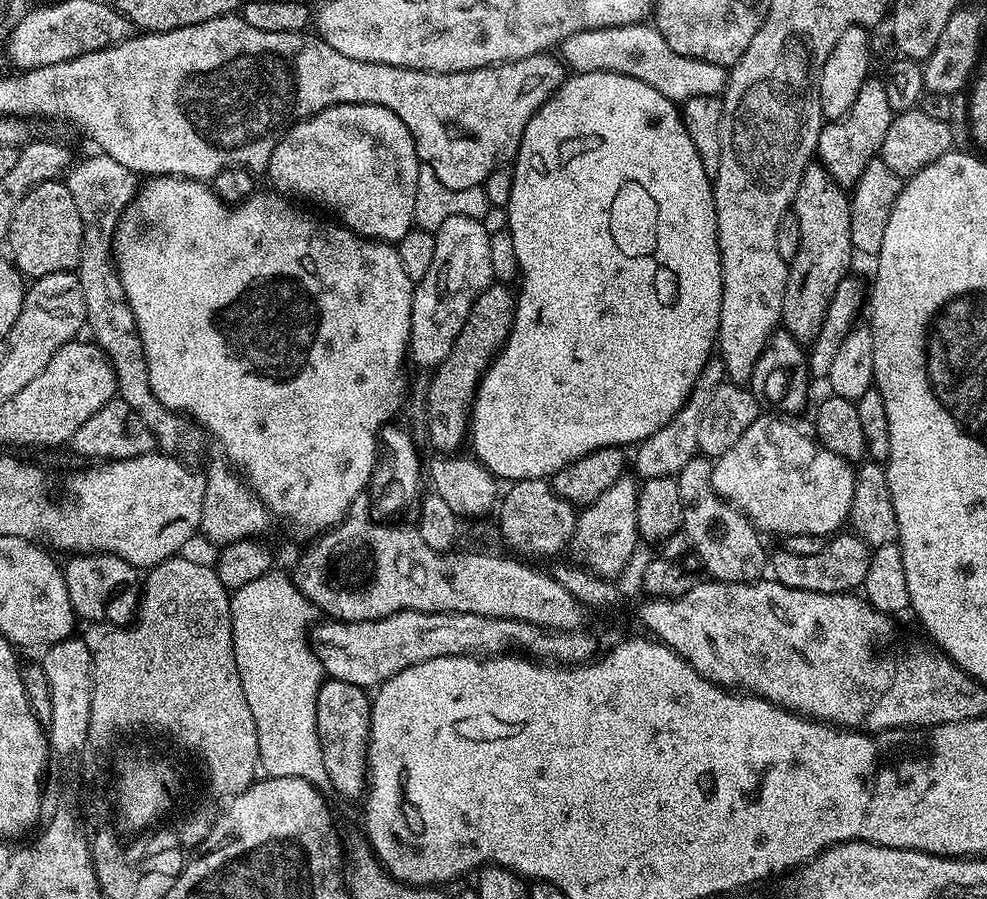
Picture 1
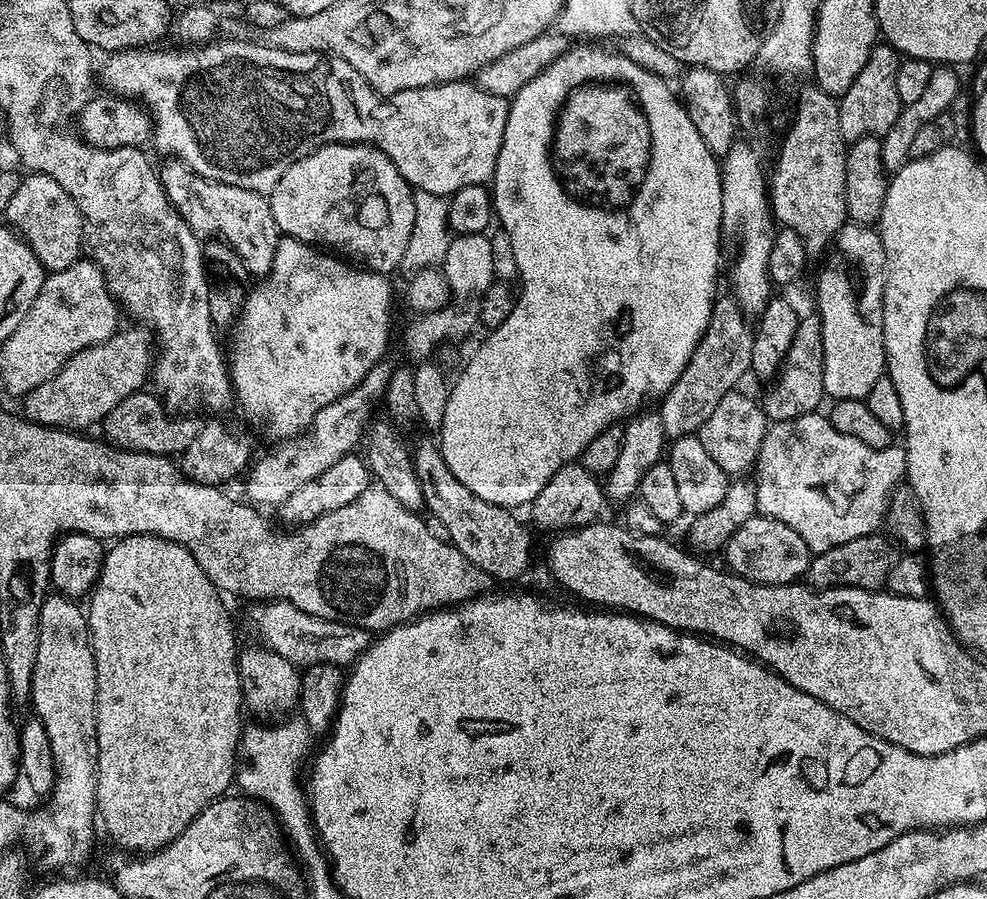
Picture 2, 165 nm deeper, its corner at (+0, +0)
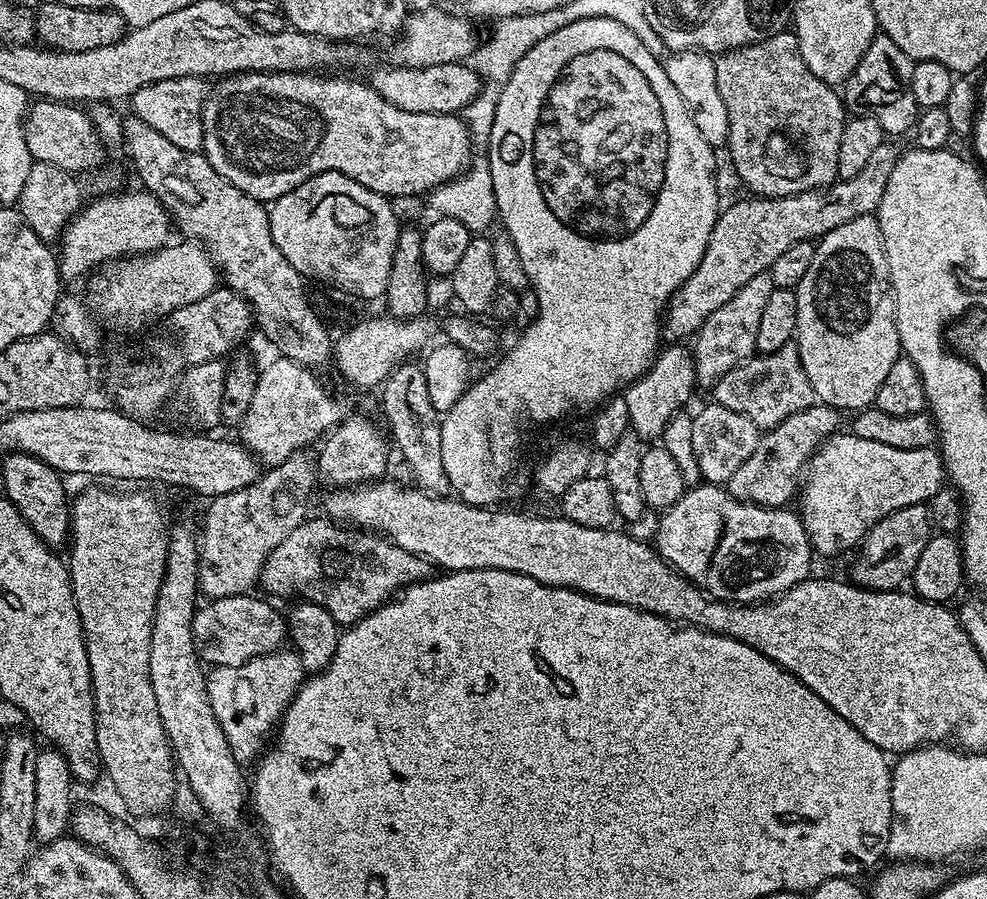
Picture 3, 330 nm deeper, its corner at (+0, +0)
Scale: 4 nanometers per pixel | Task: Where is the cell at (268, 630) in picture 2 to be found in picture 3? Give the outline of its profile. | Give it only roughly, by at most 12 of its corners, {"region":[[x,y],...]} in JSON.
{"region":[[209,599],[192,629],[205,665],[242,666],[285,643],[282,612]]}

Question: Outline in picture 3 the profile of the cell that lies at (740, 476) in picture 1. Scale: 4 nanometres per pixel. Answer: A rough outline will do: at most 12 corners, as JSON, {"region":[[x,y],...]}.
{"region":[[851,434],[798,489],[813,553],[855,549],[880,519],[945,487],[935,447]]}

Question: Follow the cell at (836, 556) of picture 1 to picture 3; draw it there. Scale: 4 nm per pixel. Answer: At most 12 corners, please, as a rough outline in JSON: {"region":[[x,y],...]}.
{"region":[[925,504],[884,516],[861,541],[853,583],[895,591],[934,534]]}

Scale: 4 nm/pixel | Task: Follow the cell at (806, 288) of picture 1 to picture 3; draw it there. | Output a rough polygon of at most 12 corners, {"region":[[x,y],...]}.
{"region":[[795,31],[715,57],[756,198],[838,179],[846,109]]}

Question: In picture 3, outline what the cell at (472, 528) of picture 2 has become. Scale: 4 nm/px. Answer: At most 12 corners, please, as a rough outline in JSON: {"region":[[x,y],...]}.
{"region":[[421,365],[384,381],[393,443],[421,491],[451,491]]}

